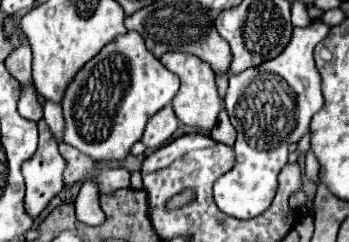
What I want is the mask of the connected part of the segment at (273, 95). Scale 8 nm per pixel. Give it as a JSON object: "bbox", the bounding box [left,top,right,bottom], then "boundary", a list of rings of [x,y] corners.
{"bbox":[214,19,330,219],"boundary":[[[314,19],[308,27],[294,27],[290,43],[278,57],[230,77],[224,105],[238,131],[234,145],[236,161],[234,167],[214,183],[214,201],[226,215],[252,219],[270,207],[278,187],[278,173],[288,163],[288,145],[304,137],[312,115],[324,105],[320,75],[312,53],[328,31],[330,25],[320,19]]]}

